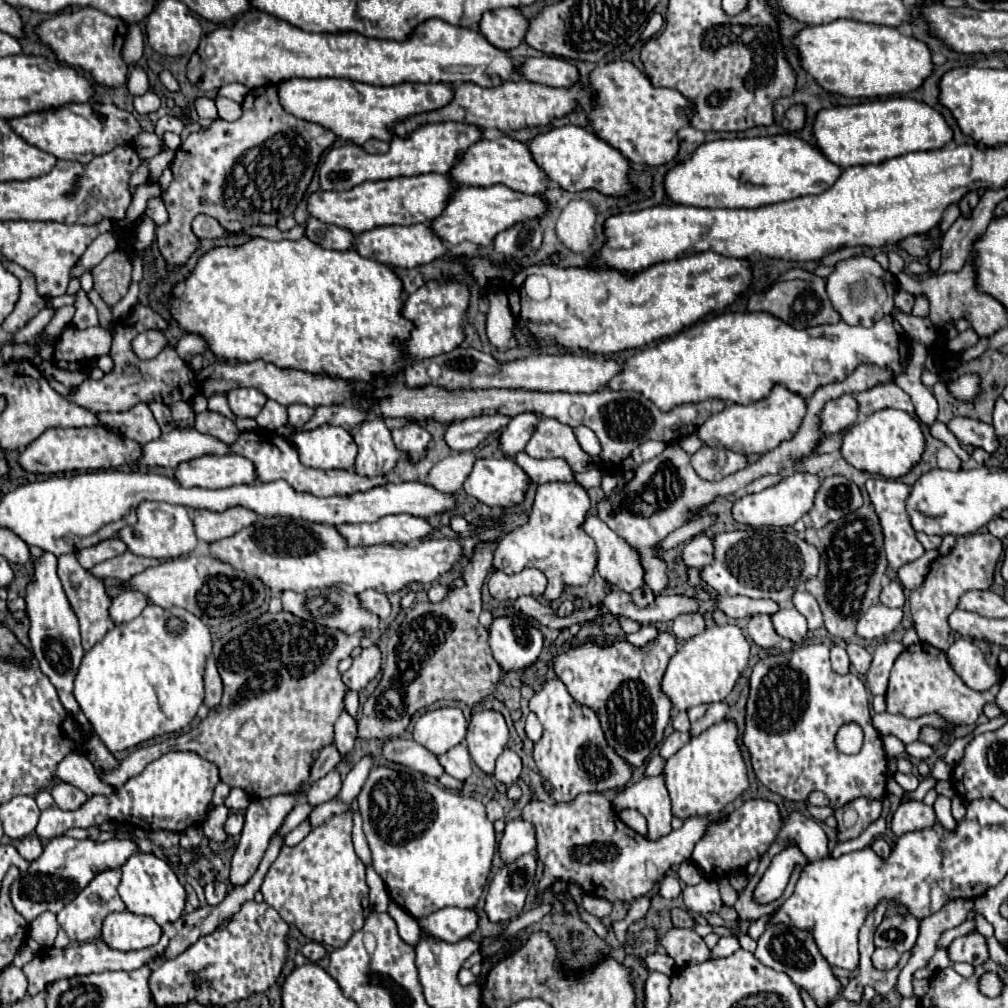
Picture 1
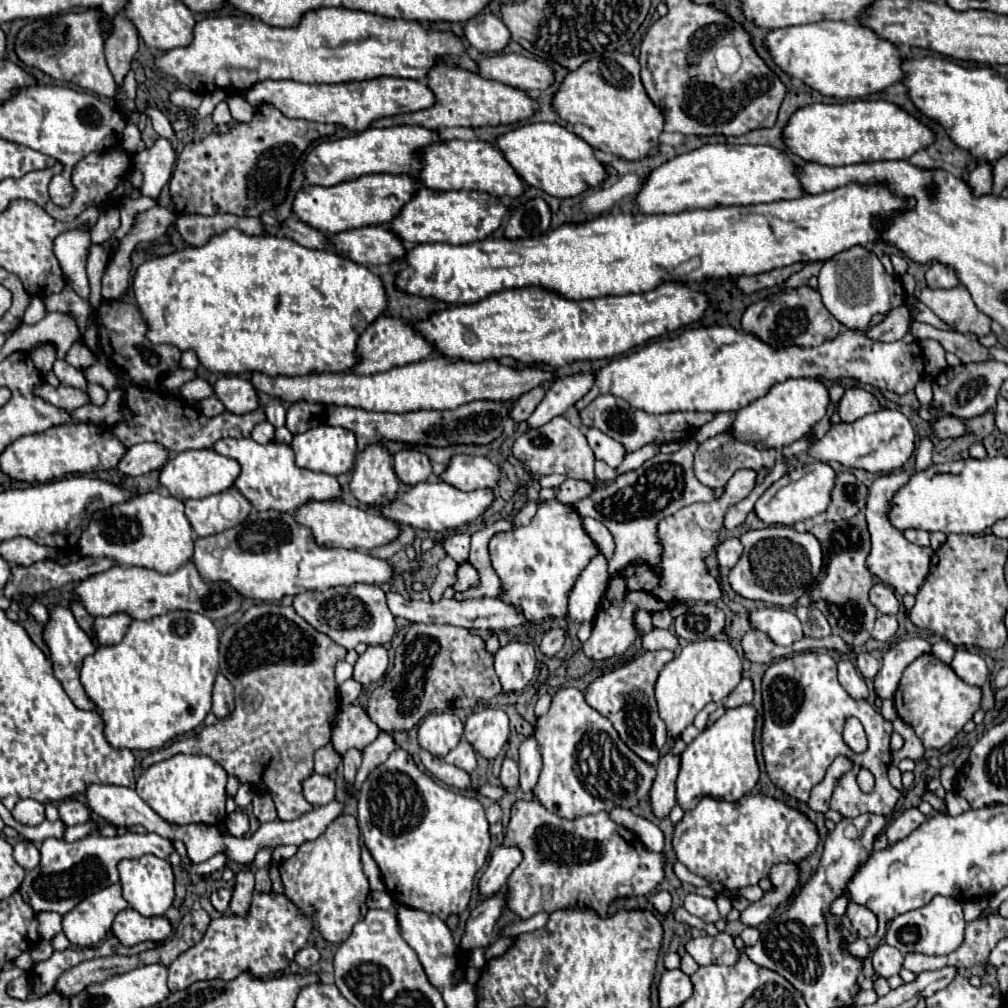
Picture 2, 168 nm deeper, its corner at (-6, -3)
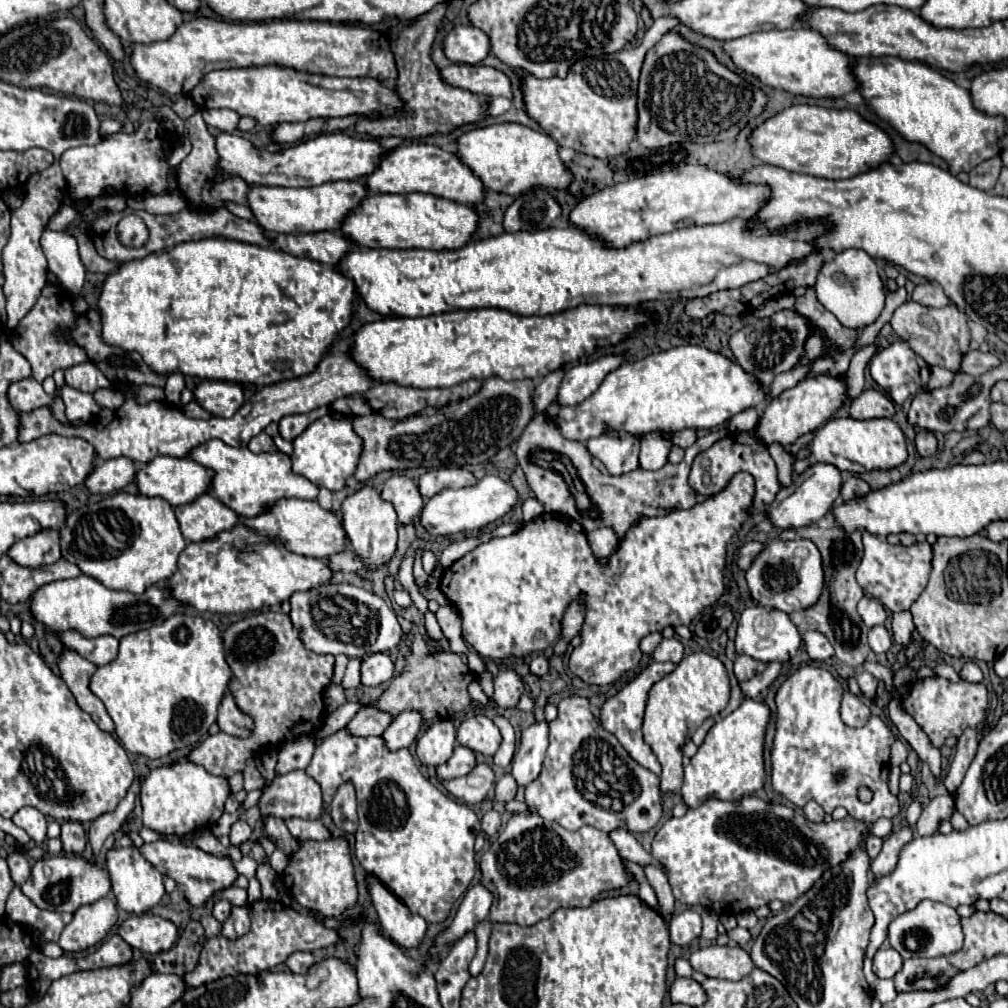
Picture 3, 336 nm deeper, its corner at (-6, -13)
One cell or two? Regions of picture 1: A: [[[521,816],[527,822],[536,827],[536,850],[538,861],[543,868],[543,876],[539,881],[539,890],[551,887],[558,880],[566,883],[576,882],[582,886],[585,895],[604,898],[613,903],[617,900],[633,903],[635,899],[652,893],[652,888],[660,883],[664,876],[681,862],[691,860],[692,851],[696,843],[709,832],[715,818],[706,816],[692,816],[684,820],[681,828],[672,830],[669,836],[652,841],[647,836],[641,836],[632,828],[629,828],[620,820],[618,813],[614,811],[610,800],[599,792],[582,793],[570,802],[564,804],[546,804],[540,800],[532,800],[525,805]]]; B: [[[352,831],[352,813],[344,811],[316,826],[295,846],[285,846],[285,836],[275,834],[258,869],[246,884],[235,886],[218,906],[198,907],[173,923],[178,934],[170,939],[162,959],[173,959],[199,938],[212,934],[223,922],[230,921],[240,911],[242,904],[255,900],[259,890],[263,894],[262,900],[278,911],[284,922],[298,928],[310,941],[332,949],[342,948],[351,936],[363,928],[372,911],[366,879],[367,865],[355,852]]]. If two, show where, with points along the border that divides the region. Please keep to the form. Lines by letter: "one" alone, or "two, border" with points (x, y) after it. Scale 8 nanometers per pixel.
A: one
B: two, border (284, 846), (269, 865), (261, 883), (261, 890)

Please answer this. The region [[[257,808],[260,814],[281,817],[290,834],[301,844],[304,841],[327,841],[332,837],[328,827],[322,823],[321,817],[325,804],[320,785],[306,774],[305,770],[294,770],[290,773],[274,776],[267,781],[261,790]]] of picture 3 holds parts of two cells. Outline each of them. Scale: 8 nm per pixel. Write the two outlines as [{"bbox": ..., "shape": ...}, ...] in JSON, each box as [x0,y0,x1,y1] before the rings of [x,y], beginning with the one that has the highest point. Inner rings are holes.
[{"bbox":[256,770,326,820],"shape":[[[294,770],[267,781],[256,807],[262,816],[316,820],[326,806],[320,785],[305,770]]]},{"bbox":[284,817,332,844],"shape":[[[301,817],[284,819],[284,824],[290,830],[290,834],[301,844],[304,841],[327,841],[332,837],[328,827],[321,819],[309,820]]]}]

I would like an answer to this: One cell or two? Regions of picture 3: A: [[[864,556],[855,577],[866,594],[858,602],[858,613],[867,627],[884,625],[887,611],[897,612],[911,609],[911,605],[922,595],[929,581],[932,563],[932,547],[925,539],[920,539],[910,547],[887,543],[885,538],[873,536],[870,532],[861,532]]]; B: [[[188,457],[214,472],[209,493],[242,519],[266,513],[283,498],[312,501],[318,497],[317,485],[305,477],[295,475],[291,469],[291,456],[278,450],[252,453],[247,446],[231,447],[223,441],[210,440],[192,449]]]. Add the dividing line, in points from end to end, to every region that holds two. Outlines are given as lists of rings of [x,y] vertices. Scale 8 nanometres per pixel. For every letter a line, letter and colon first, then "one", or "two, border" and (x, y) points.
A: two, border (866, 593), (875, 597), (887, 610)
B: one

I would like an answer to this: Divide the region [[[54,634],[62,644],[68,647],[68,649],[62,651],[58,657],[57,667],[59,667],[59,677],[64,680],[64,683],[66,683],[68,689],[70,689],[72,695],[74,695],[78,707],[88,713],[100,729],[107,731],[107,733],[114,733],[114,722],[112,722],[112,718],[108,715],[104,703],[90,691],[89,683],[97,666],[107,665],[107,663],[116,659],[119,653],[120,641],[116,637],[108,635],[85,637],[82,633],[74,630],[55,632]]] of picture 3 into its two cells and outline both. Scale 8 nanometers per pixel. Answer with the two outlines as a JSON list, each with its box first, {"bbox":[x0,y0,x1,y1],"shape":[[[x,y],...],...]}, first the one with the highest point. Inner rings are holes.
[{"bbox":[55,630,120,666],"shape":[[[74,630],[55,632],[55,636],[68,649],[77,651],[81,657],[96,666],[107,665],[116,659],[119,653],[120,641],[116,637],[100,635],[100,637],[85,637],[82,633]]]},{"bbox":[57,649,114,733],"shape":[[[66,649],[60,653],[57,667],[59,667],[59,677],[64,680],[74,695],[78,707],[88,713],[100,729],[107,733],[114,733],[114,722],[108,715],[106,706],[89,688],[90,678],[97,666],[86,657],[81,657],[77,651]]]}]

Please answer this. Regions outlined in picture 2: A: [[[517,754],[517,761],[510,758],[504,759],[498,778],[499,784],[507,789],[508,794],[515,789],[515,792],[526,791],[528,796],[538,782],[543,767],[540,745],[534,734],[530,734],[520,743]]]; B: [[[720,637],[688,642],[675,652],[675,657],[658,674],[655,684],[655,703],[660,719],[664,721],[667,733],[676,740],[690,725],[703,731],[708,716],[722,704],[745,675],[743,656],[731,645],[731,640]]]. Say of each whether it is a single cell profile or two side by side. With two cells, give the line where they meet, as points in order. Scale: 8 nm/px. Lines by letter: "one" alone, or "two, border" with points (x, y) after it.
A: two, border (517, 761), (518, 776), (518, 790)
B: two, border (717, 705), (710, 701), (693, 718), (693, 722)

